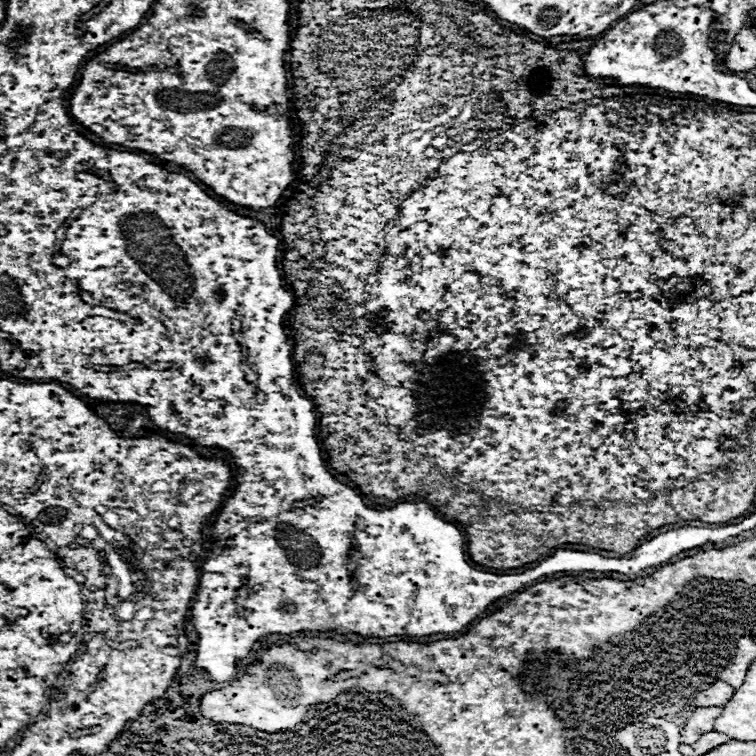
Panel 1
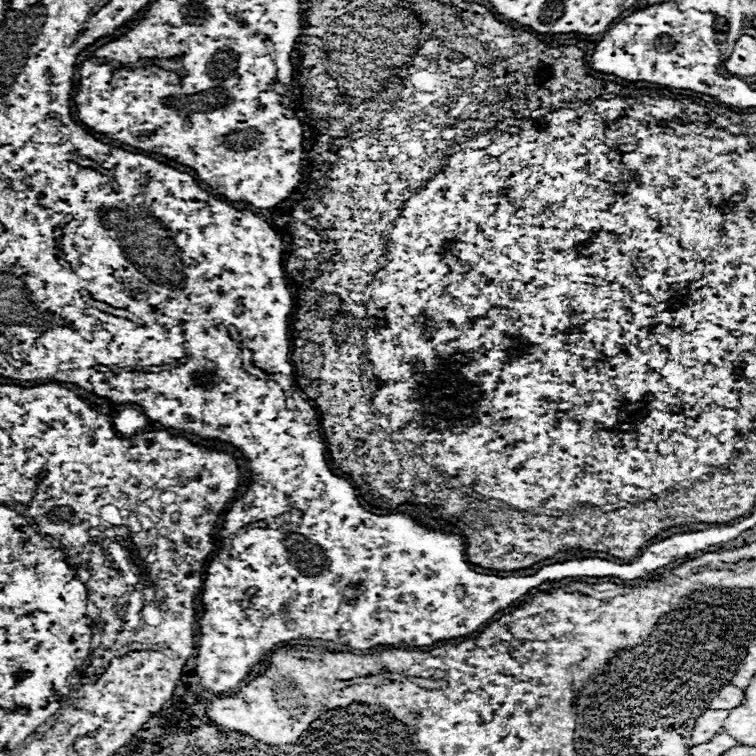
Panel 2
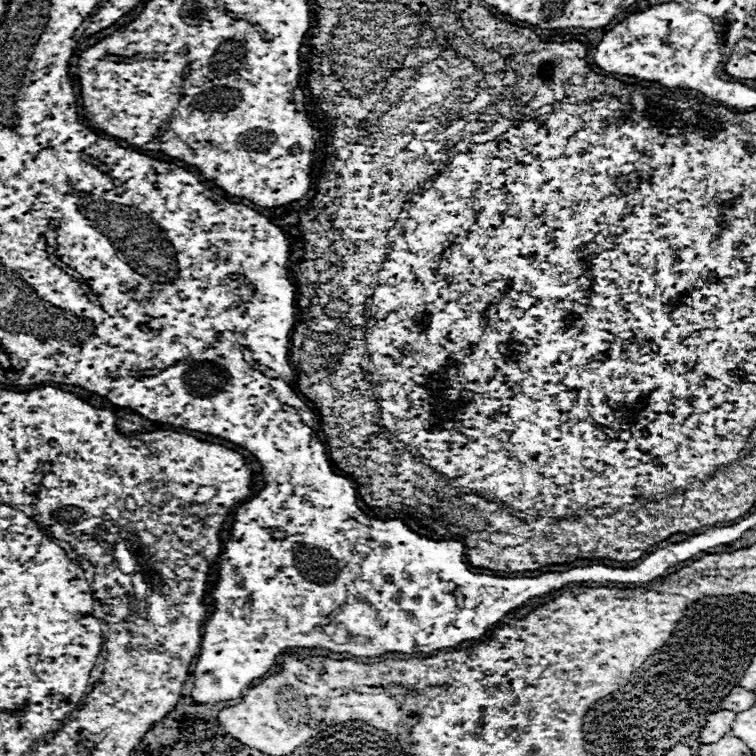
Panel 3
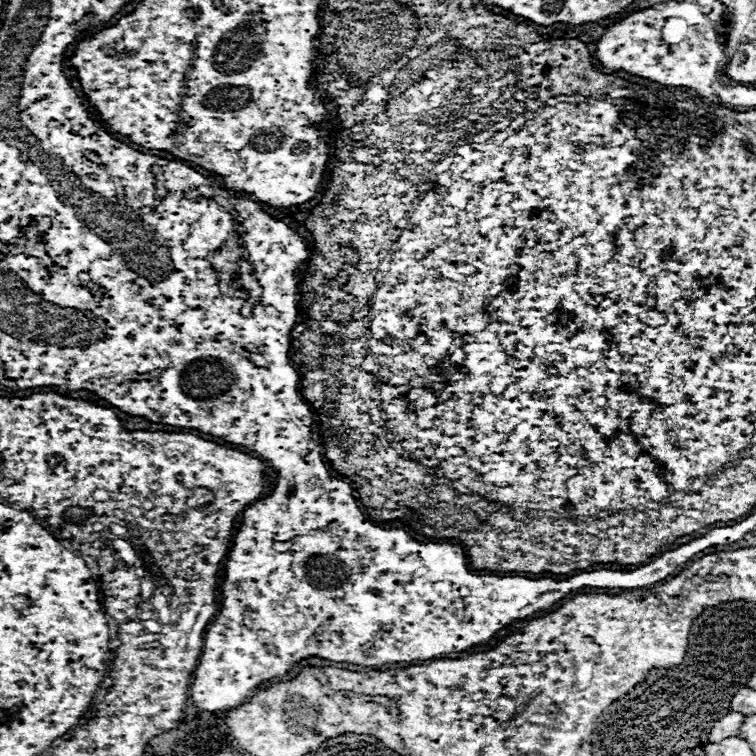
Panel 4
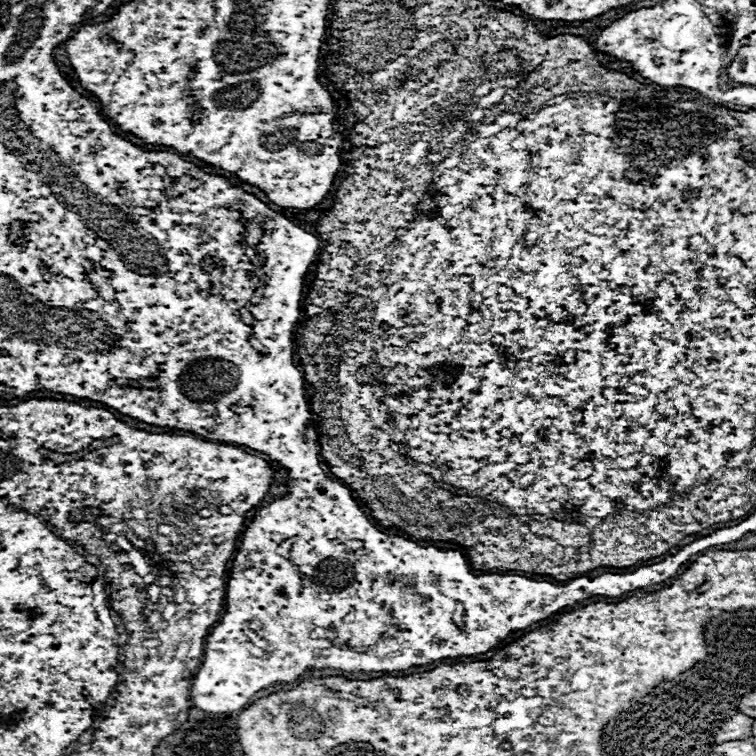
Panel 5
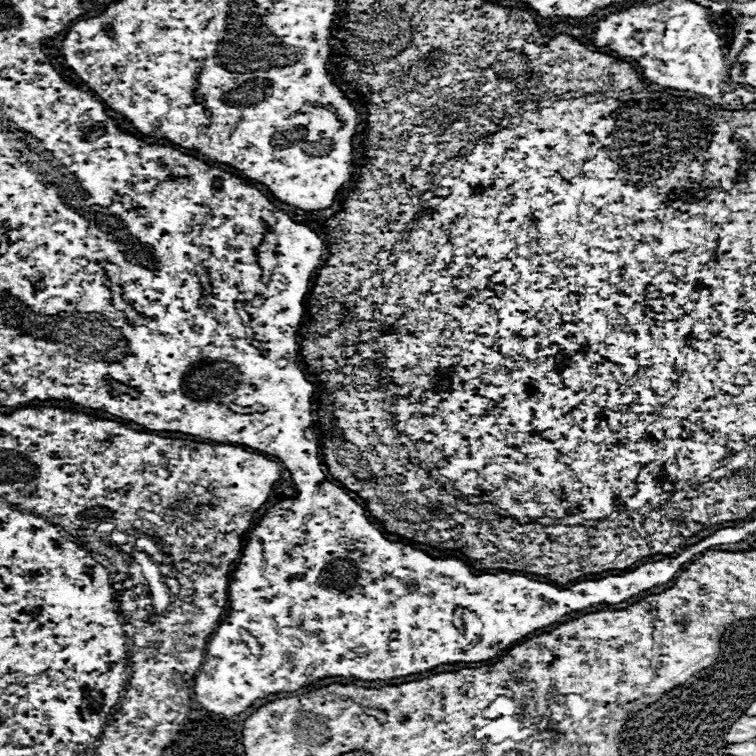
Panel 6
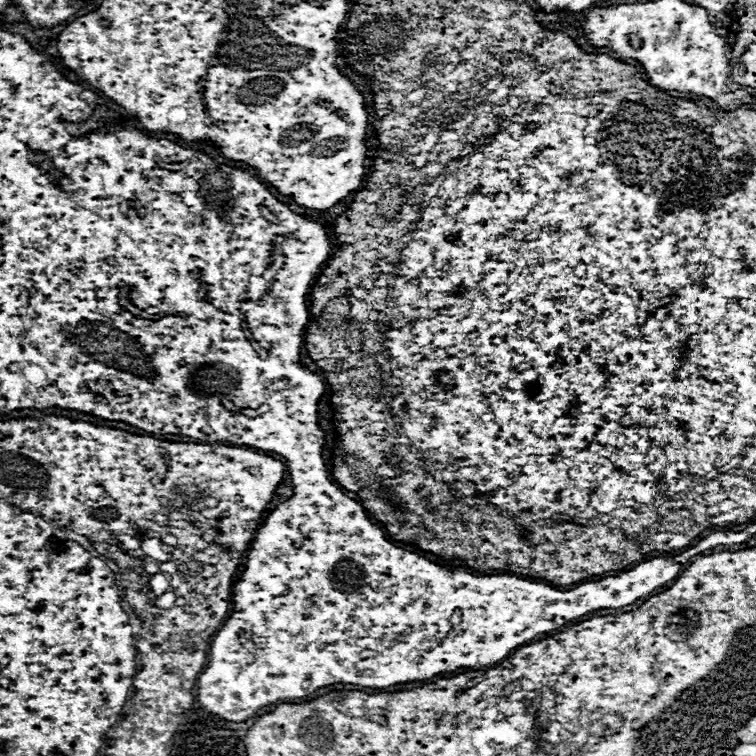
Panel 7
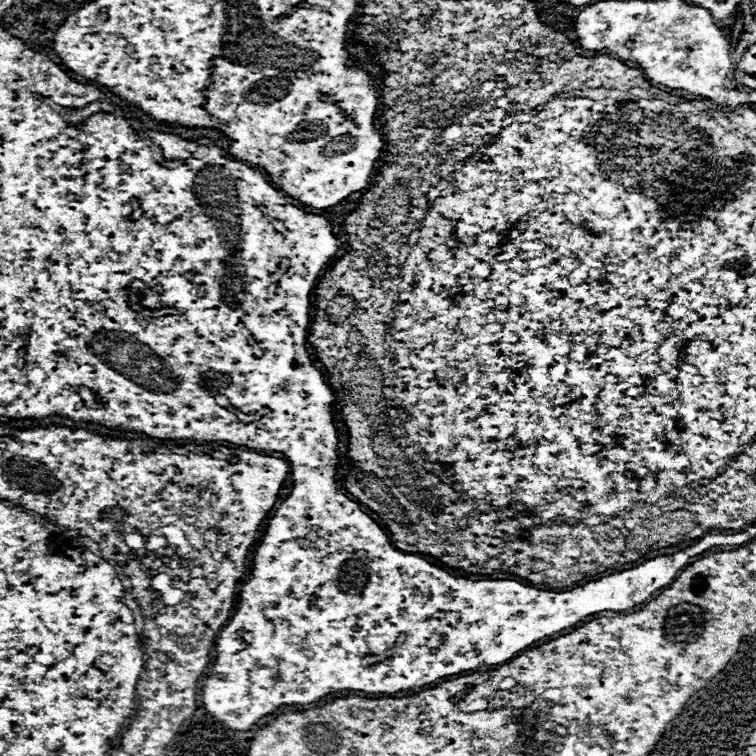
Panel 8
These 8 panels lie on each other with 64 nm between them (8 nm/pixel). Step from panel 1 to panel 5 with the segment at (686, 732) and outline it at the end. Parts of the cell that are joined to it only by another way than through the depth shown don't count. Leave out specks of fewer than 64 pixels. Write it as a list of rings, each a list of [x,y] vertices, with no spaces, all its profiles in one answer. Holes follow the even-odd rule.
[[[738,712],[728,722],[724,722],[722,728],[716,730],[716,744],[722,744],[722,742],[731,740],[748,739],[751,735],[753,723],[753,718],[742,714],[742,712]]]

